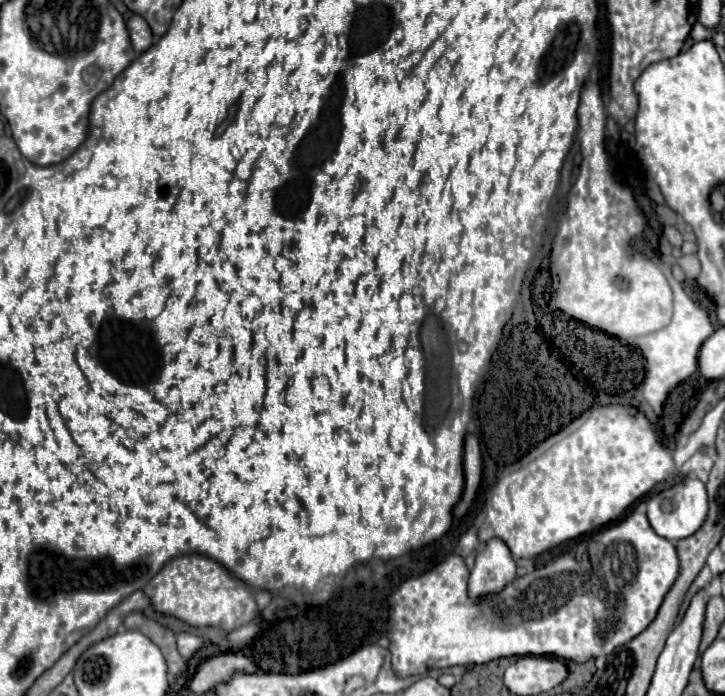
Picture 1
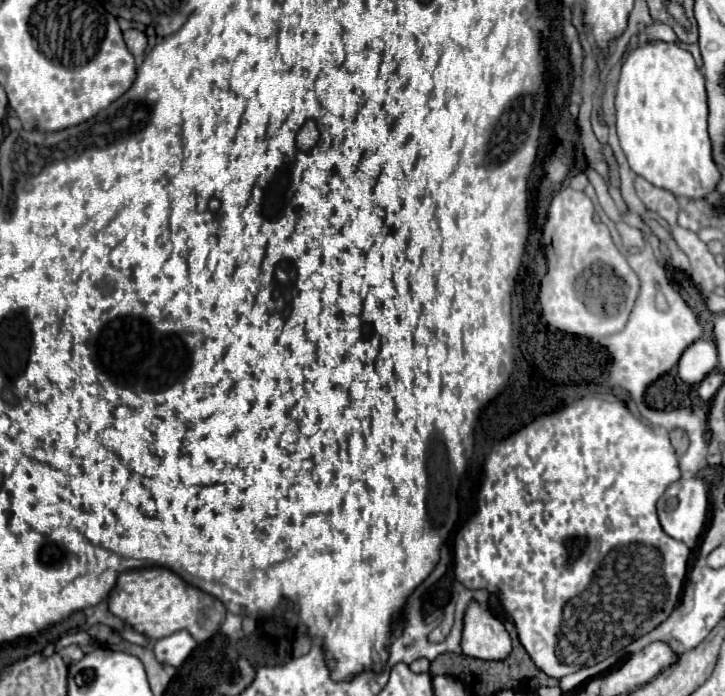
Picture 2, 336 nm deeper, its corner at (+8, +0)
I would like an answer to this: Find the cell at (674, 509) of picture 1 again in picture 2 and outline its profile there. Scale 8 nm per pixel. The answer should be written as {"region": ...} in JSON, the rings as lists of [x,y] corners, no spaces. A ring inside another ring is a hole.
{"region":[[[680,478],[672,486],[666,488],[666,492],[658,500],[658,516],[664,532],[686,546],[694,548],[706,522],[706,510],[708,510],[708,488],[702,478]]]}

